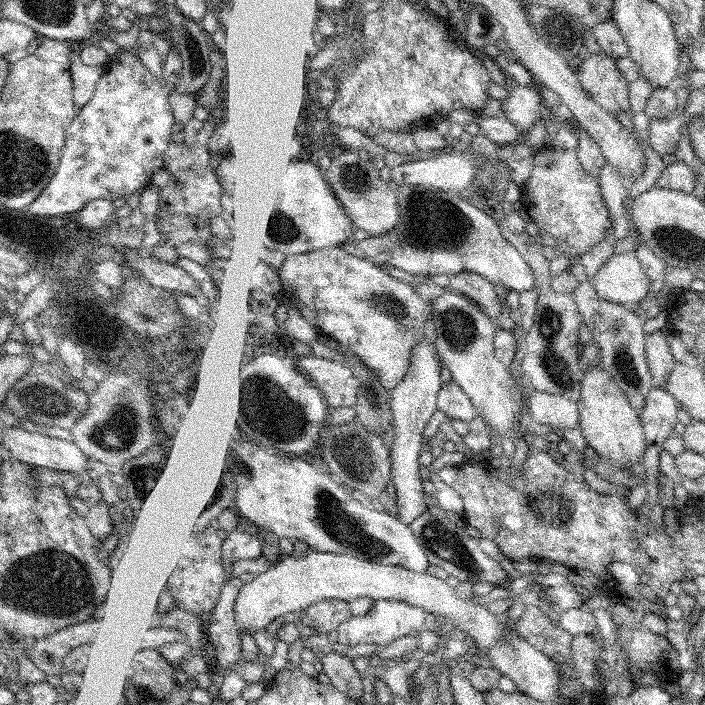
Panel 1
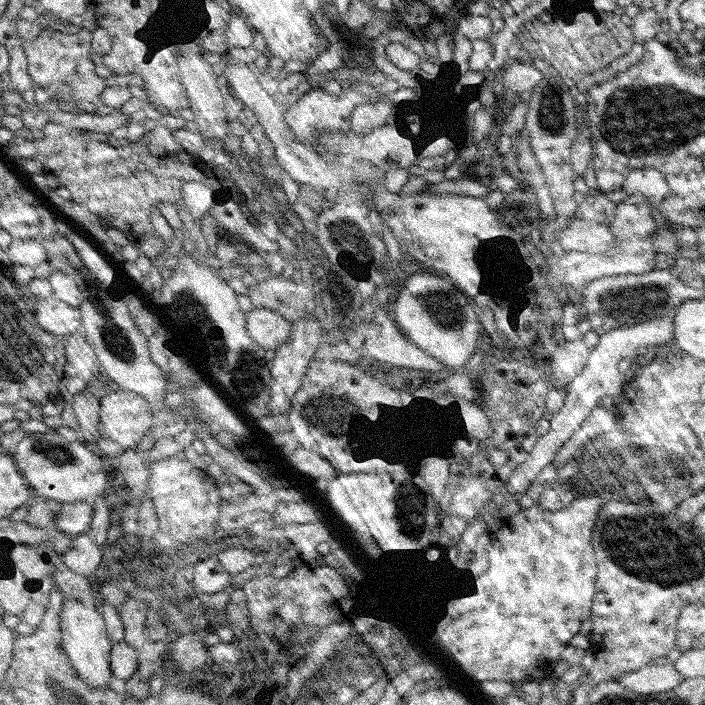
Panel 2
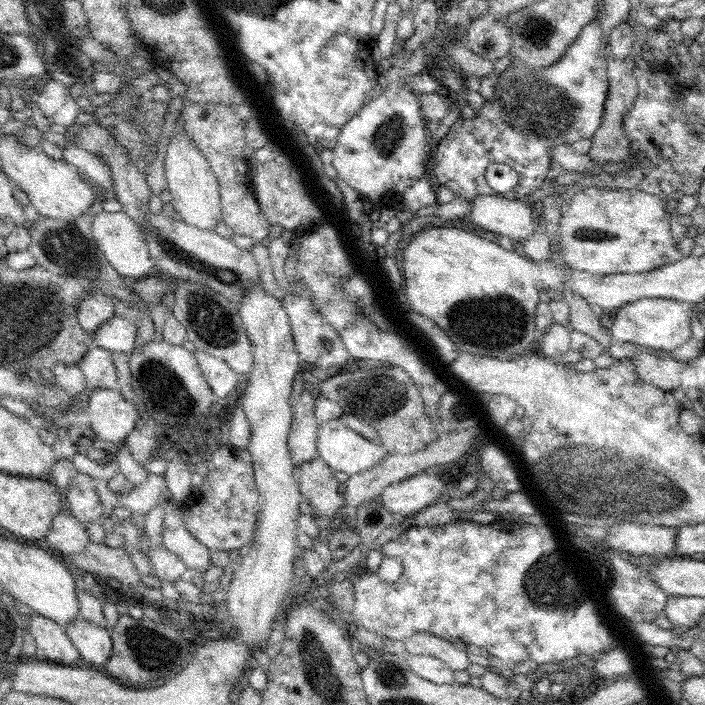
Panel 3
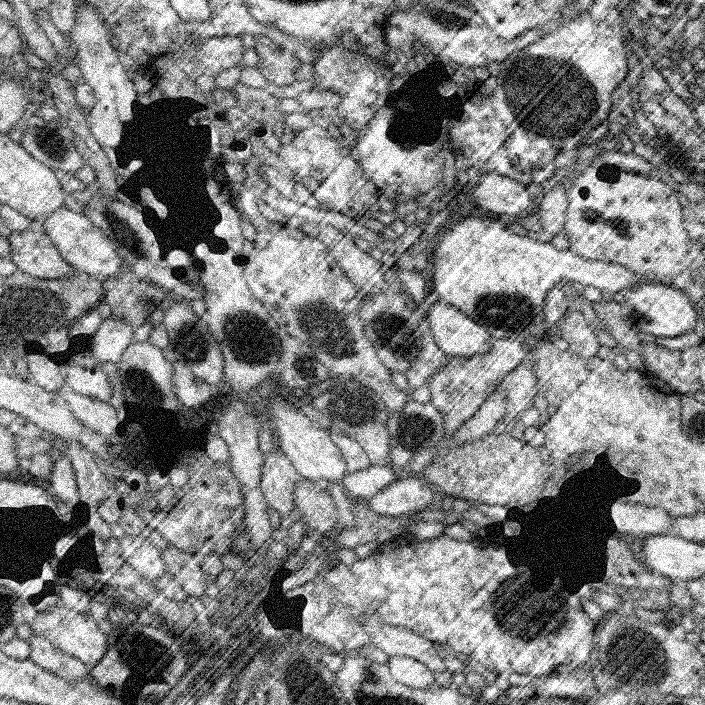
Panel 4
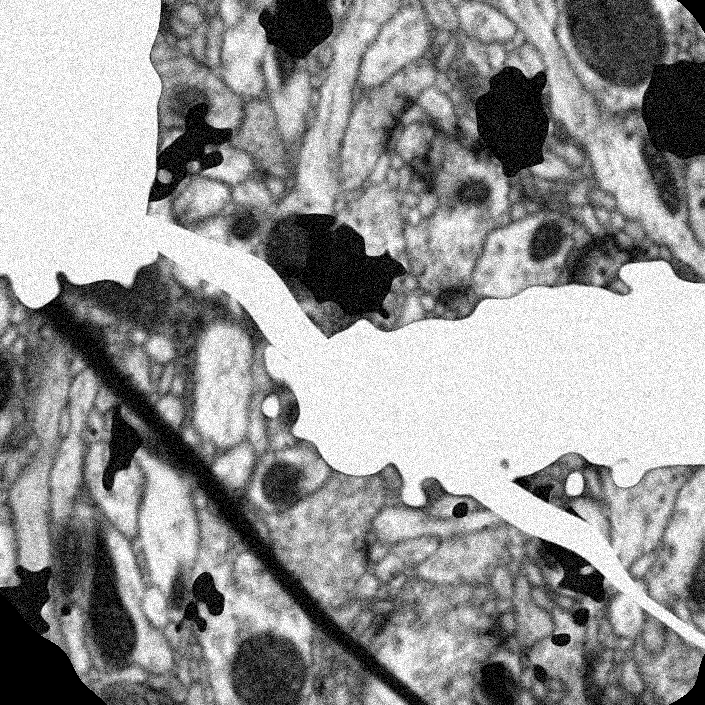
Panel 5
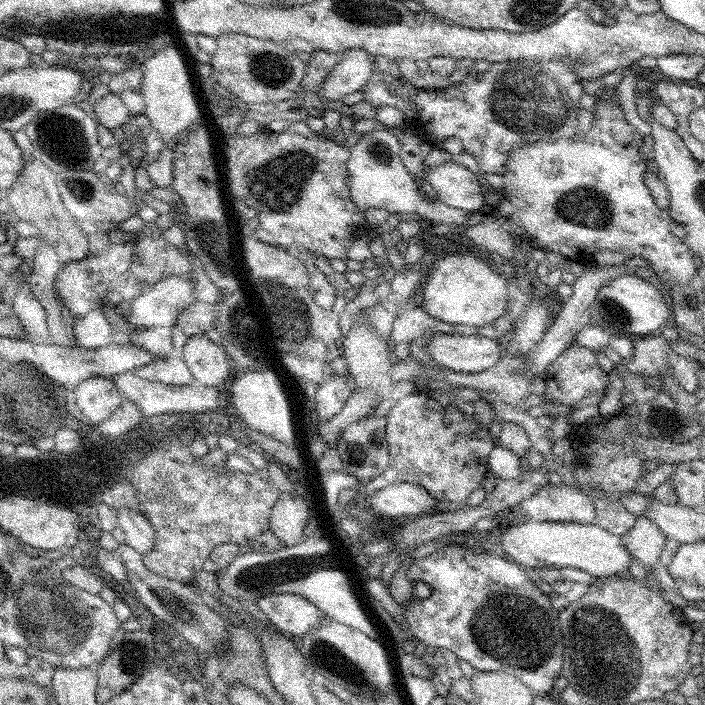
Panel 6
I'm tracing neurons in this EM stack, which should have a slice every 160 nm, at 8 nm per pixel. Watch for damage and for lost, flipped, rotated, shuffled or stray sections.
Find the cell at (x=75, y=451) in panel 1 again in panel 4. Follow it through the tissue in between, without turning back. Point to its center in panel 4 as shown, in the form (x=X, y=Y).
(x=493, y=192)

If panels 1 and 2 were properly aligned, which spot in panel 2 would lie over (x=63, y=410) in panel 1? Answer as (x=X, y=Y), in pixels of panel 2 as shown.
(x=602, y=294)

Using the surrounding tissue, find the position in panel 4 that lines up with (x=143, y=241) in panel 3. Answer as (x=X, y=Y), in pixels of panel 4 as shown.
(x=127, y=251)

